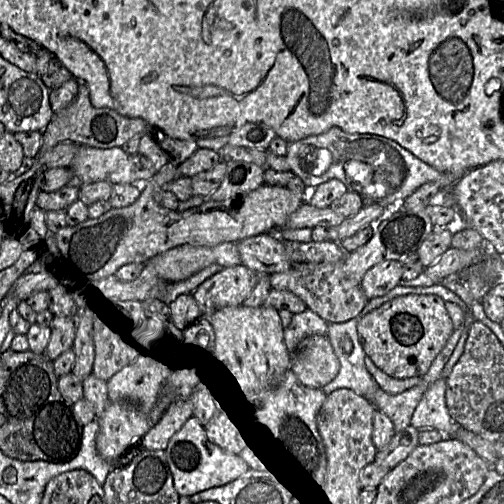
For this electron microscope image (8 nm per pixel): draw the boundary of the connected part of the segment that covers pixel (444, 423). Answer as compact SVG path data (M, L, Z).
M439 378L428 386L411 417L410 425L417 429L435 428L447 438L454 438L461 427L449 414L446 406L446 379Z

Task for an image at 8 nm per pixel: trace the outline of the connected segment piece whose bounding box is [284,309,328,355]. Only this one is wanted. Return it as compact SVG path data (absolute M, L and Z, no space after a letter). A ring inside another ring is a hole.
M310 309L294 314L290 325L284 329L284 341L288 351L294 355L299 343L310 335L325 335L328 333L328 323Z

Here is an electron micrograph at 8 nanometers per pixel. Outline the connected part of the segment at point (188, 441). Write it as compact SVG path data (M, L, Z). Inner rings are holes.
M194 416L171 437L164 452L173 476L174 487L180 496L190 497L198 492L223 486L250 470L239 455L229 454L210 442L205 427Z

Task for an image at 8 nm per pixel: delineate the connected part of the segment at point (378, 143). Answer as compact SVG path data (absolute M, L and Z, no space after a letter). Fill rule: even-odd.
M338 127L289 142L286 160L290 171L309 189L314 189L330 179L338 179L349 191L358 193L365 204L375 203L385 209L394 209L417 188L441 177L441 172L394 140L377 134L347 133Z

